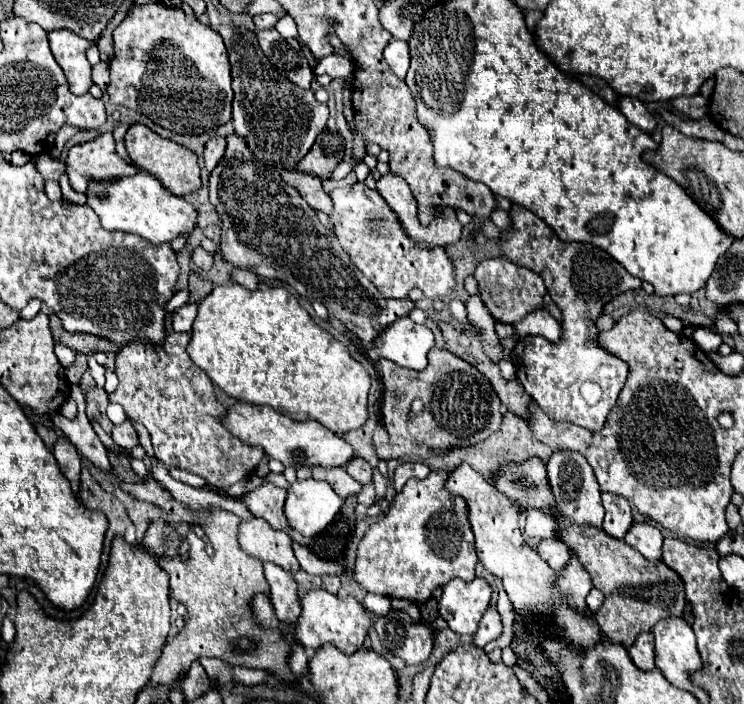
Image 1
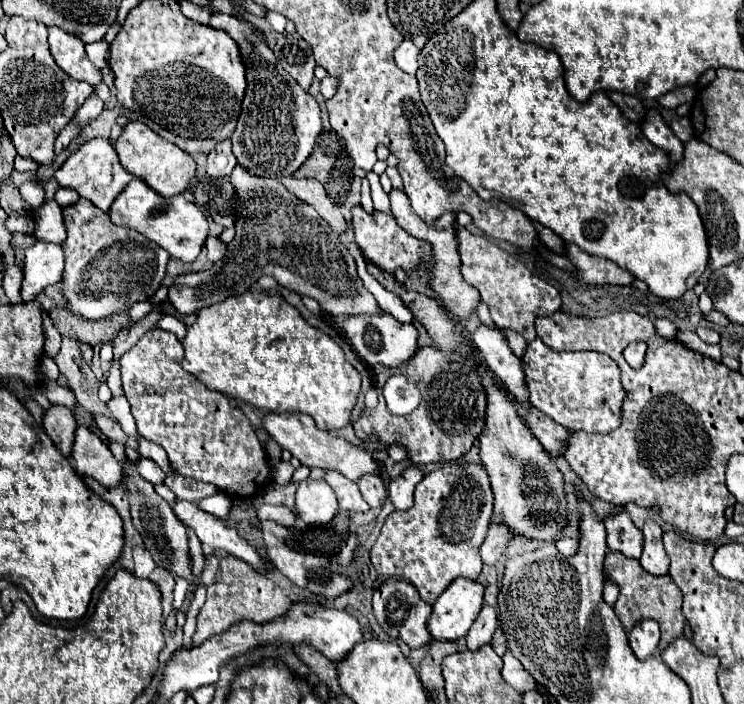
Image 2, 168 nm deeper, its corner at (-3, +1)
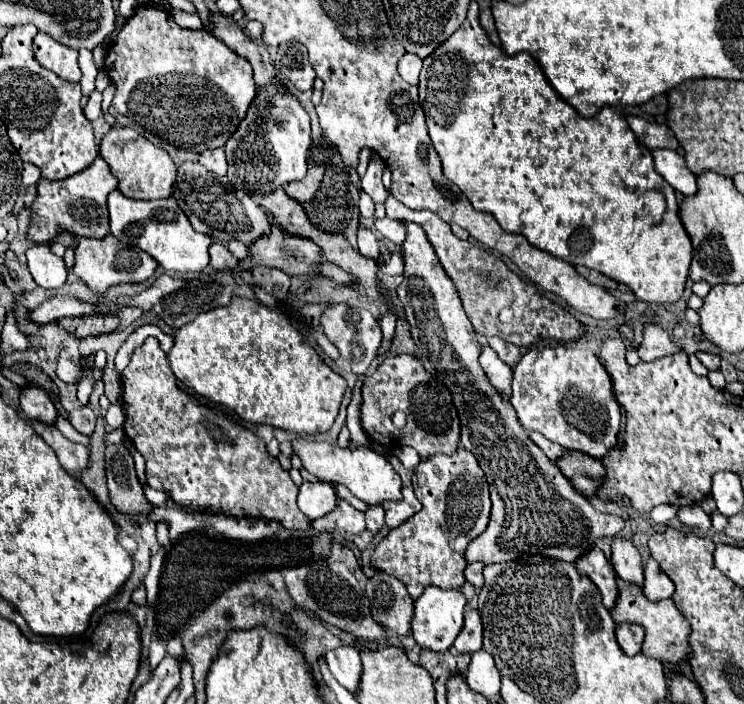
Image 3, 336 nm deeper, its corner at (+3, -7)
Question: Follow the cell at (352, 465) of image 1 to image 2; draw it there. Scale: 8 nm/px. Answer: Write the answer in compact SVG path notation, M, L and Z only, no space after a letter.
M363 475L357 481L357 485L359 485L361 495L363 495L363 499L367 501L369 507L381 507L387 501L387 487L385 487L385 483L383 483L381 477Z

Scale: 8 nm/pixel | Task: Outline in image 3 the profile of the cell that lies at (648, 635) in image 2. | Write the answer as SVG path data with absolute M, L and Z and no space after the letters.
M637 623L617 625L615 635L617 635L617 643L625 655L637 655L641 651L641 645L645 639L645 631L641 625L637 625Z

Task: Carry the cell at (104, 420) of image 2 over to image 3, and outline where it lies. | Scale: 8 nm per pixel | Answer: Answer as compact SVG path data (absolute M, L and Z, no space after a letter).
M85 405L85 407L69 413L69 423L73 423L73 427L75 427L77 431L81 431L81 433L85 433L85 435L91 435L91 433L95 431L97 415L95 415L95 411L93 411L89 405Z

